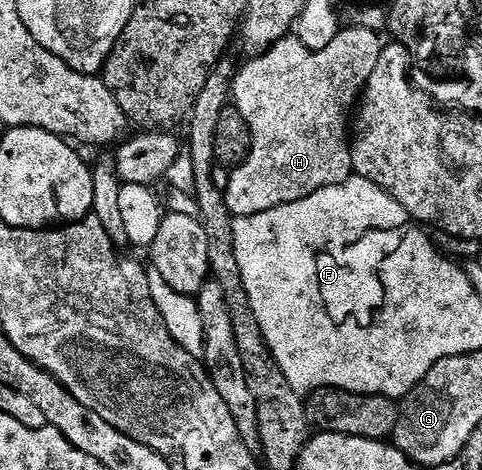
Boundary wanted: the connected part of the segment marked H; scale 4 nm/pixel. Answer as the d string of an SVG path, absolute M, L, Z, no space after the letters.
M352 25L348 31L347 28L340 30L339 36L320 51L309 50L297 37L288 37L277 41L263 55L248 58L247 64L236 70L233 105L241 117L245 117L251 130L251 152L242 165L230 172L227 190L223 192L232 216L265 213L277 205L301 201L317 193L317 189L341 185L341 181L351 178L349 120L369 77L373 77L373 69L377 69L377 61L385 46L379 35L378 30Z

